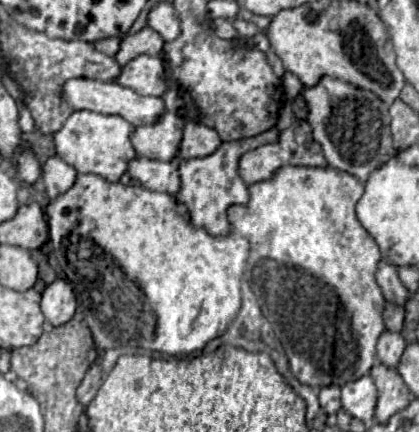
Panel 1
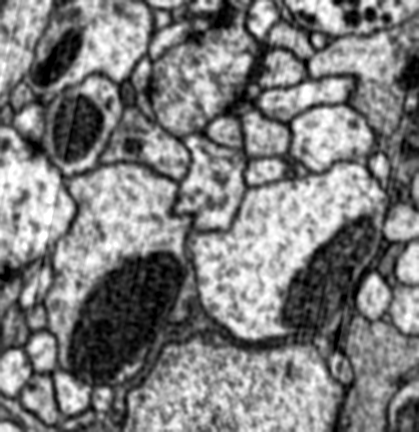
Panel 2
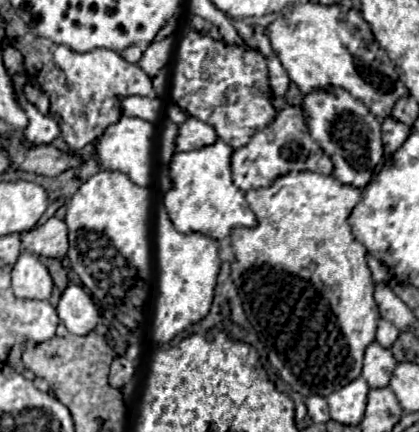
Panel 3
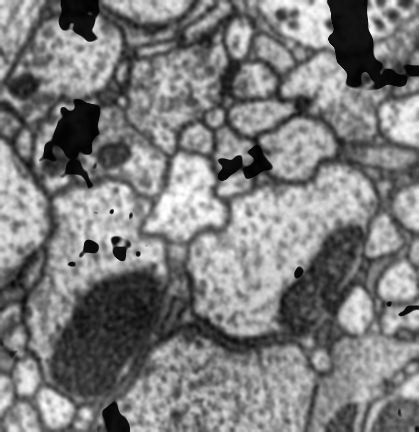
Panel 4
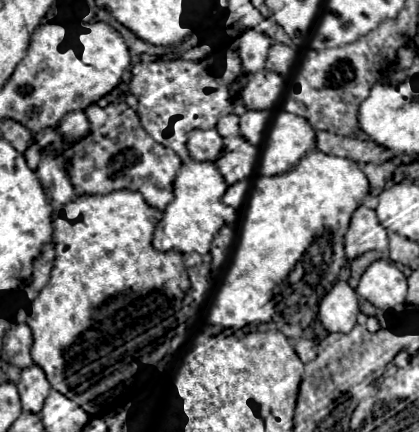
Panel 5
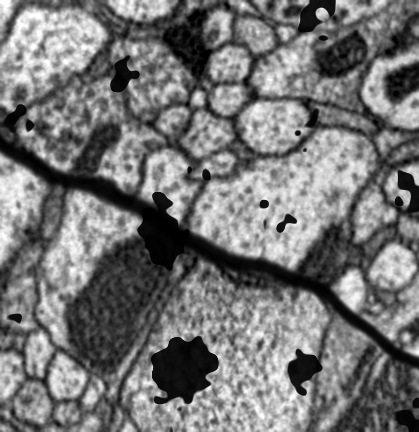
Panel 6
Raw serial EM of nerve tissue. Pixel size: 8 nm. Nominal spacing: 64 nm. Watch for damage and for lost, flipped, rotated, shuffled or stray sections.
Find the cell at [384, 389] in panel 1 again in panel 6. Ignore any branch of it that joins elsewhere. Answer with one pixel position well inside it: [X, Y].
[33, 405]

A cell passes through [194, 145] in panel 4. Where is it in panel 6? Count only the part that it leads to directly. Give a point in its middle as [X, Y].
[172, 122]

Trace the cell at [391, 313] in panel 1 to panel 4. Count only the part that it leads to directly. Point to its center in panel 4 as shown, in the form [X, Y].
[15, 342]

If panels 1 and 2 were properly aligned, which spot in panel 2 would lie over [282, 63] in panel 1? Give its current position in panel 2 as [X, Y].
[149, 55]

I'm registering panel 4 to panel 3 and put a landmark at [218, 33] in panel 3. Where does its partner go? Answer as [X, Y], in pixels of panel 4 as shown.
[182, 36]

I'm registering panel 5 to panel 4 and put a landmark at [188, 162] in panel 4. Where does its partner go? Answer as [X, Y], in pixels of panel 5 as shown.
[204, 168]

